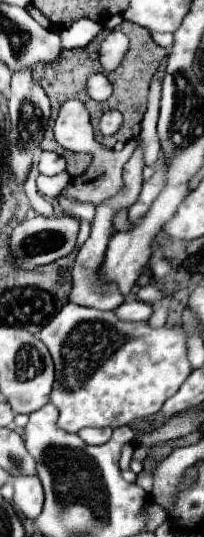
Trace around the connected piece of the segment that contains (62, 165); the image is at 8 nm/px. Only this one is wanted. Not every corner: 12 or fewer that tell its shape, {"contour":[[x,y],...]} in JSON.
{"contour":[[42,151],[38,173],[56,175],[66,161],[54,151]]}

